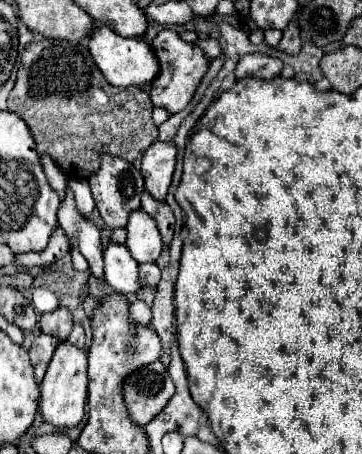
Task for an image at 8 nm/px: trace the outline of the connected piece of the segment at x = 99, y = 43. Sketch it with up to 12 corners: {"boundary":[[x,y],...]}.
{"boundary":[[108,26],[90,36],[90,56],[112,86],[158,76],[150,44]]}

